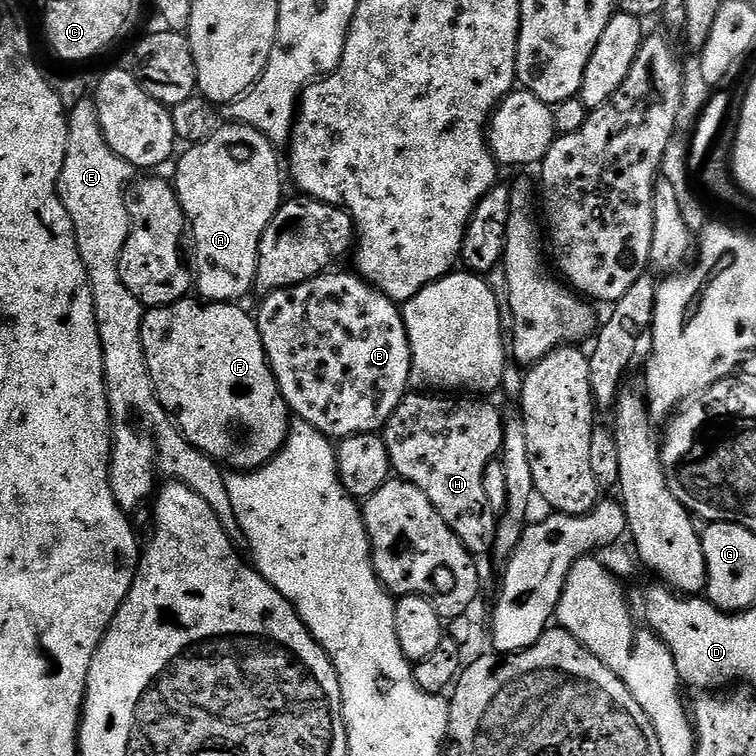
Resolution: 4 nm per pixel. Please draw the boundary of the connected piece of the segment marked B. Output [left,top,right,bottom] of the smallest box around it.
[254,270,412,442]

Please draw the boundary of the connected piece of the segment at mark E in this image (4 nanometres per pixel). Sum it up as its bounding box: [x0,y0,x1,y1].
[56,98,244,542]

